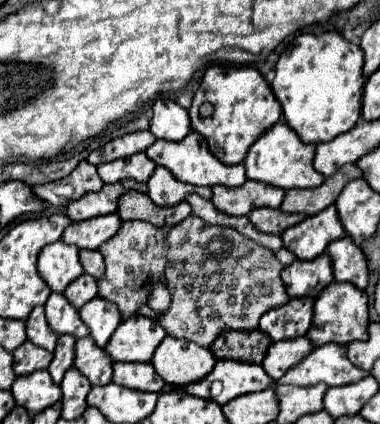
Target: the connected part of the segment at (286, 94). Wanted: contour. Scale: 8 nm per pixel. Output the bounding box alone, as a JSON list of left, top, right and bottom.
[272,32,364,142]

